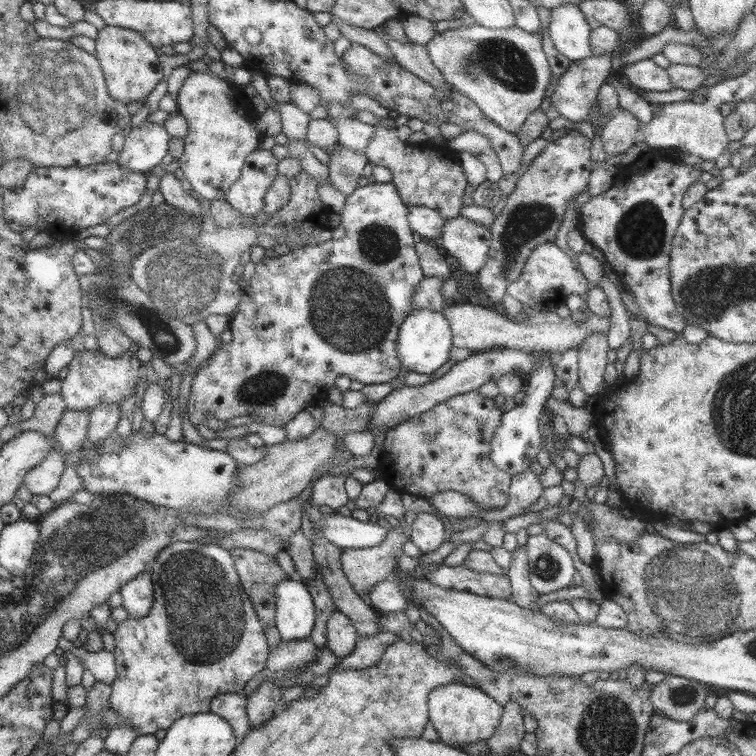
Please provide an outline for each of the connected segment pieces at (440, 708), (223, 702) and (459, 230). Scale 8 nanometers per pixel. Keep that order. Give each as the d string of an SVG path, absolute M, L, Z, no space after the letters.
M447 683L436 686L429 692L429 722L437 733L438 740L459 748L460 744L483 741L490 743L490 736L502 720L498 703L475 686L462 683Z
M223 693L212 698L209 712L225 719L235 733L244 737L250 730L246 716L246 699L243 693Z
M457 216L446 219L442 224L437 244L471 275L485 262L490 244L490 232L484 226Z

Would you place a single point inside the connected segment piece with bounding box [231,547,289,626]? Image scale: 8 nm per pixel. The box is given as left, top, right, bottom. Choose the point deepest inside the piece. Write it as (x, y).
(259, 575)

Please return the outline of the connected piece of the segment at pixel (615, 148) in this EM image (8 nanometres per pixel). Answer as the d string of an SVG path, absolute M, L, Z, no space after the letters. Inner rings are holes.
M618 109L602 124L600 139L607 157L626 154L638 142L640 122L629 112Z

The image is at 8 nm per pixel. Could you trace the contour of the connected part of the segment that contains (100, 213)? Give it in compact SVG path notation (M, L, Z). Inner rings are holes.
M103 161L81 168L62 166L34 167L31 174L29 174L29 178L27 178L27 182L22 187L14 191L11 189L2 189L4 217L8 225L20 233L25 232L27 228L37 228L39 232L47 230L47 228L57 230L61 224L64 224L68 227L67 234L75 237L77 231L81 230L81 228L101 224L112 214L135 204L139 198L141 198L141 194L146 190L145 180L146 176L144 173L131 172L123 166L118 166L118 164L113 161Z

